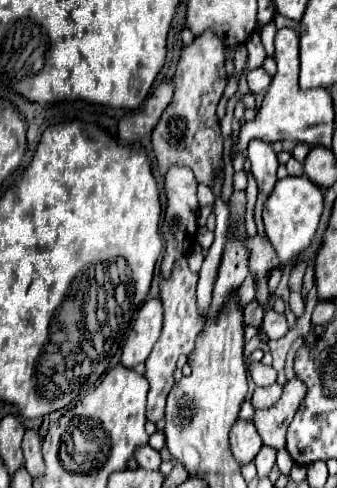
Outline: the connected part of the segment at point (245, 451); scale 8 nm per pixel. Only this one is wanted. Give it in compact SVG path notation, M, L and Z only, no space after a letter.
M236 420L230 430L230 450L238 464L250 464L262 448L256 426L246 420Z

